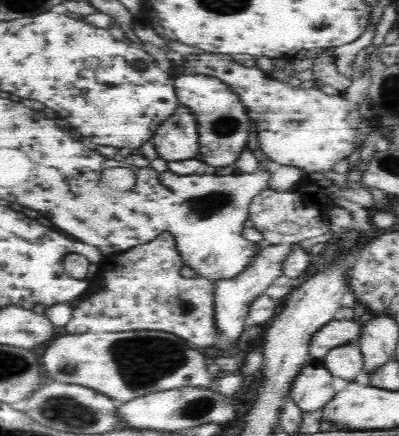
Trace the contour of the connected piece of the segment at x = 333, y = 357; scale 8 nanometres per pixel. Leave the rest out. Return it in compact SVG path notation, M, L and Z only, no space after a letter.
M348 343L348 345L330 349L319 364L337 378L354 382L354 379L363 373L364 358L357 344Z

